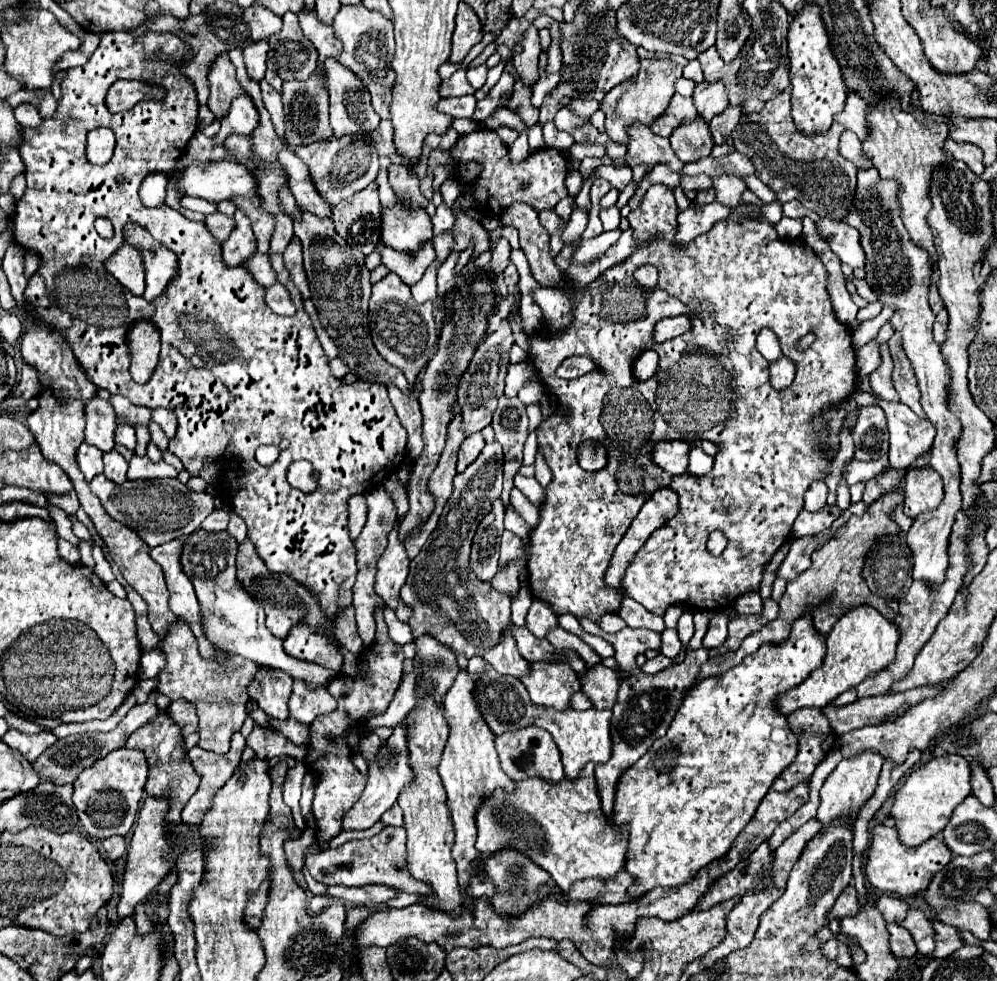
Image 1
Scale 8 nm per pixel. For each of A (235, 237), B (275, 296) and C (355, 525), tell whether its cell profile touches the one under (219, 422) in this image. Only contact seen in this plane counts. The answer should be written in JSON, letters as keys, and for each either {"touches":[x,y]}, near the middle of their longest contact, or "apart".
{"A":{"touches":[223,259]},"B":{"touches":[274,311]},"C":{"touches":[347,514]}}

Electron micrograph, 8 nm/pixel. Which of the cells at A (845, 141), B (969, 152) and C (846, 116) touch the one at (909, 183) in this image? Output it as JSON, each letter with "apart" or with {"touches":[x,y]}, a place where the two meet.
{"A":{"touches":[865,155]},"B":{"touches":[945,151]},"C":{"touches":[868,124]}}

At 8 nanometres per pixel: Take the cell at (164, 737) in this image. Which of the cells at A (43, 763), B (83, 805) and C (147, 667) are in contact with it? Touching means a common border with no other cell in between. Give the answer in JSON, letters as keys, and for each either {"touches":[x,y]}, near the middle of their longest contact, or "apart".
{"A":{"touches":[139,727]},"B":{"touches":[146,763]},"C":"apart"}

